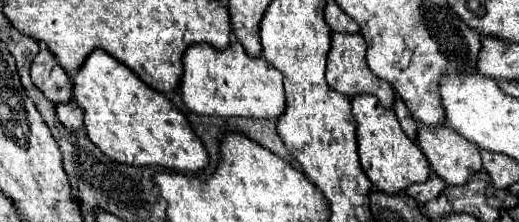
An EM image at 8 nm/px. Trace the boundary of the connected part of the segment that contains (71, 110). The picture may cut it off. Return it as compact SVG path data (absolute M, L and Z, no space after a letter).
M70 101L70 103L60 103L56 105L56 113L58 113L58 119L60 123L70 129L70 131L78 131L84 127L84 111L78 107L76 101Z

